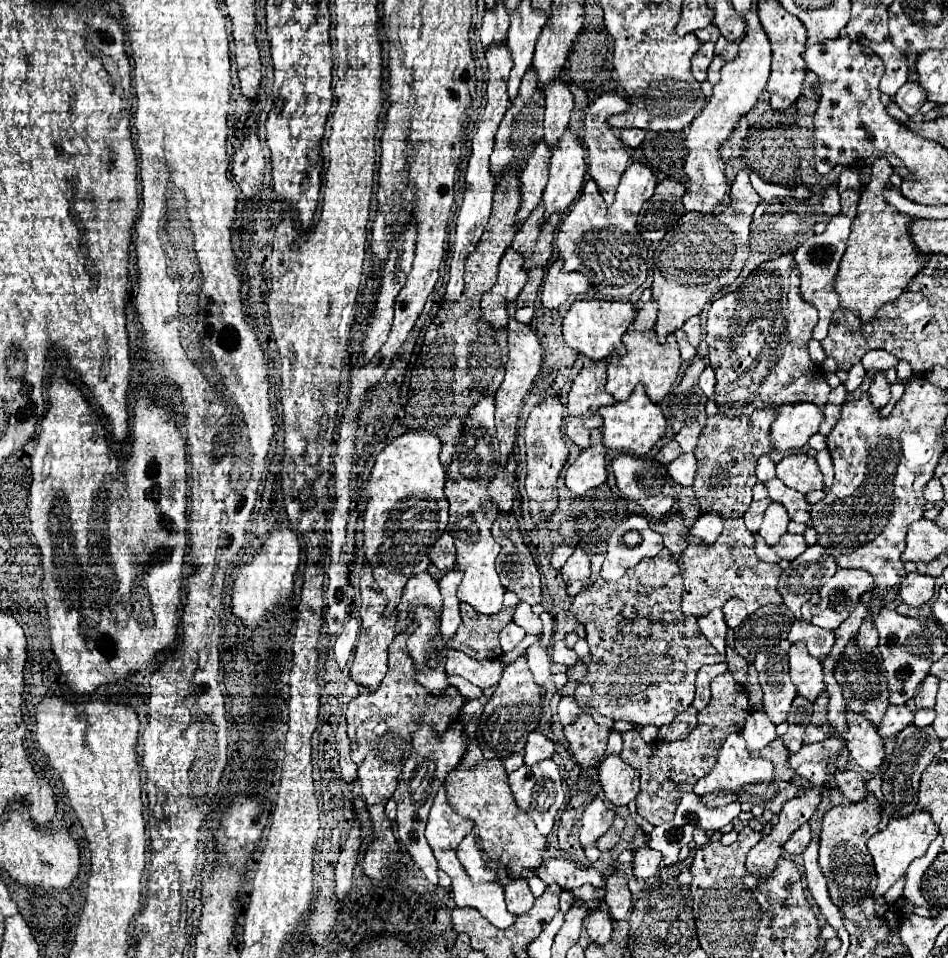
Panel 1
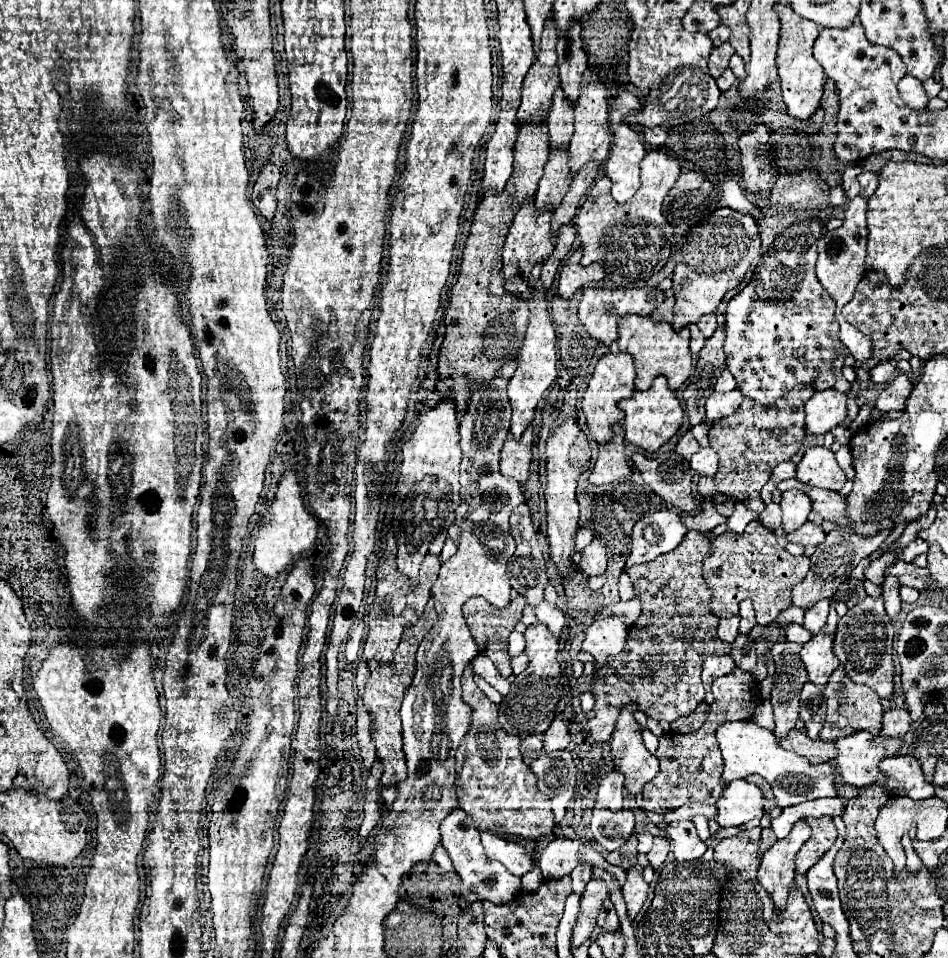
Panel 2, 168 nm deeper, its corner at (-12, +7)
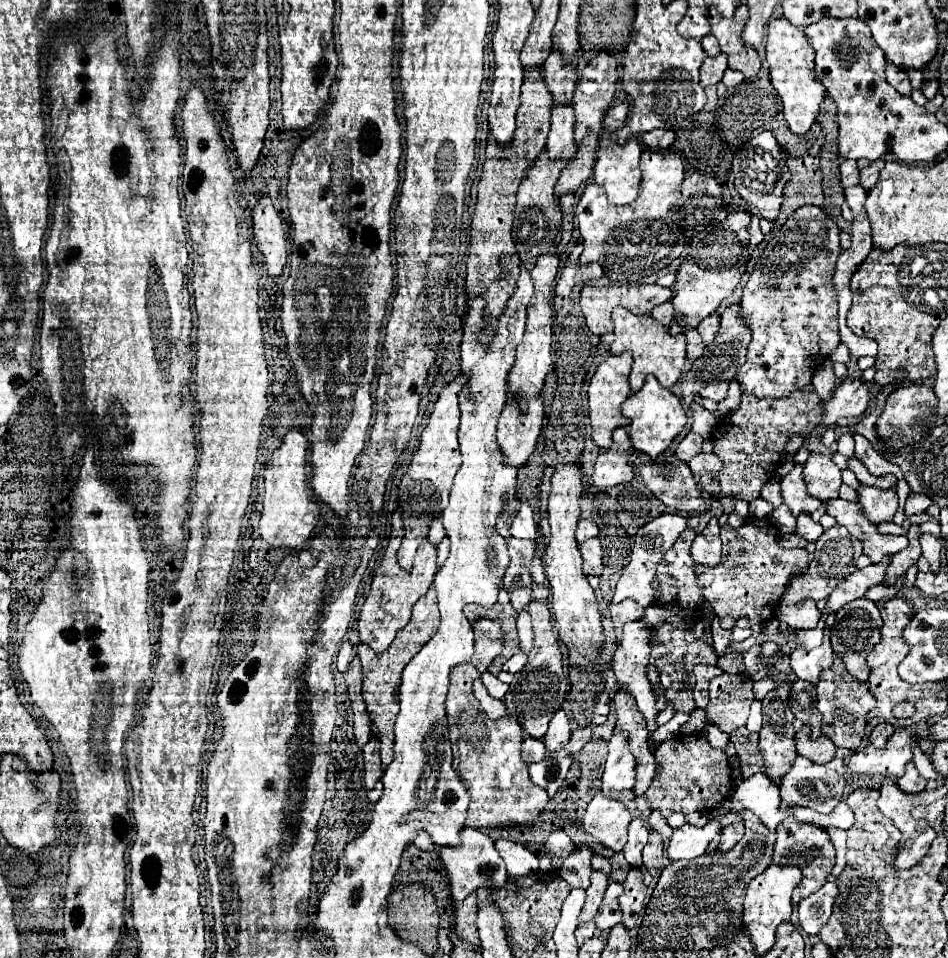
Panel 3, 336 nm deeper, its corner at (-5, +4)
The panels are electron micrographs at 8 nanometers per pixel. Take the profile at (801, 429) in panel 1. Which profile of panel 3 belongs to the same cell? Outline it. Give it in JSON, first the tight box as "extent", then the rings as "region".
{"extent":[820,375,870,427],"region":[[[848,375],[836,387],[836,393],[828,401],[822,401],[820,403],[820,407],[822,407],[820,425],[830,427],[840,417],[856,417],[856,415],[862,415],[868,409],[868,401],[870,401],[870,393],[868,393],[864,381]]]}

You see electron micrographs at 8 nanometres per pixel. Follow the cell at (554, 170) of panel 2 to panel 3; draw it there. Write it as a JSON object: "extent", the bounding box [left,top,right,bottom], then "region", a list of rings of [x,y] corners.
{"extent":[546,107,576,163],"region":[[[552,107],[552,127],[546,143],[546,151],[552,161],[564,159],[566,163],[572,163],[576,155],[576,145],[572,143],[572,125],[574,115],[572,107]]]}

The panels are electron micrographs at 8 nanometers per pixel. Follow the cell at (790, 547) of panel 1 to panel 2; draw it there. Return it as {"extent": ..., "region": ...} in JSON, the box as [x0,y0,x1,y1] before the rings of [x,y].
{"extent":[787,522,825,548],"region":[[[805,522],[801,528],[787,534],[787,540],[803,544],[805,548],[811,548],[811,546],[819,546],[825,540],[825,532],[821,526],[813,524],[813,522]]]}

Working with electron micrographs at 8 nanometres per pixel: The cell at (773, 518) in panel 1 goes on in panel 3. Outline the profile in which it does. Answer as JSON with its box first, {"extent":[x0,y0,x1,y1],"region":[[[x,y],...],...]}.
{"extent":[782,465,822,517],"region":[[[796,465],[788,475],[782,477],[782,499],[790,507],[792,515],[798,517],[802,513],[814,513],[822,501],[808,495],[802,479],[802,465]]]}

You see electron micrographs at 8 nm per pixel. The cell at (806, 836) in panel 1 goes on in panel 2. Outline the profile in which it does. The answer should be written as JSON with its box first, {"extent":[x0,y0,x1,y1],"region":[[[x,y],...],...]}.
{"extent":[797,818,837,874],"region":[[[819,818],[819,820],[807,820],[811,826],[811,838],[797,854],[797,874],[807,874],[809,868],[821,860],[821,856],[831,848],[831,844],[837,840],[837,828],[831,818]]]}

